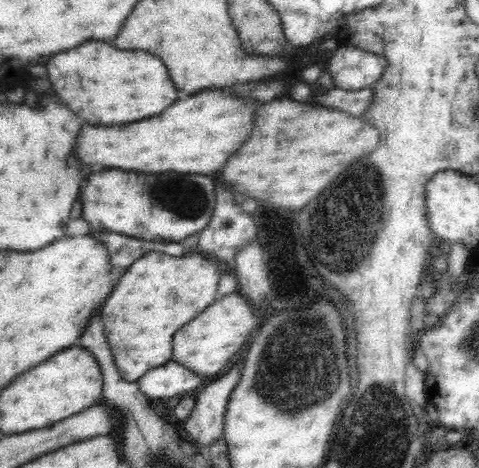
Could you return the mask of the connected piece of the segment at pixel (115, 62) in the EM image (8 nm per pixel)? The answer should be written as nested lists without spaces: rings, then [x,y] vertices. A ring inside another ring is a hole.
[[[89,41],[54,54],[46,62],[48,80],[56,94],[82,120],[112,126],[160,114],[178,99],[166,66],[142,50],[118,50],[111,42]]]

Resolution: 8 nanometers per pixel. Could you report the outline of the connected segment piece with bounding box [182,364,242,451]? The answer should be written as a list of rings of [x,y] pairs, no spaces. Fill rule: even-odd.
[[[236,364],[224,376],[204,384],[195,393],[194,408],[182,426],[187,440],[196,450],[201,451],[222,438],[228,397],[238,384],[240,372],[242,365]]]

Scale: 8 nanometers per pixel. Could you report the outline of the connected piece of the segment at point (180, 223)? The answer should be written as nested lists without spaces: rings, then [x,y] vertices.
[[[108,168],[91,172],[78,198],[91,232],[114,232],[147,241],[180,242],[200,232],[214,212],[214,180],[202,174],[142,174]]]

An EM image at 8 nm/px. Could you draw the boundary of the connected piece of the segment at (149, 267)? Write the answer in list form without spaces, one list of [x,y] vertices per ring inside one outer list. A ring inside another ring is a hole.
[[[148,251],[128,267],[110,292],[100,316],[124,380],[137,381],[148,370],[172,360],[170,338],[217,299],[221,274],[218,261],[200,252],[170,256],[160,251]]]

